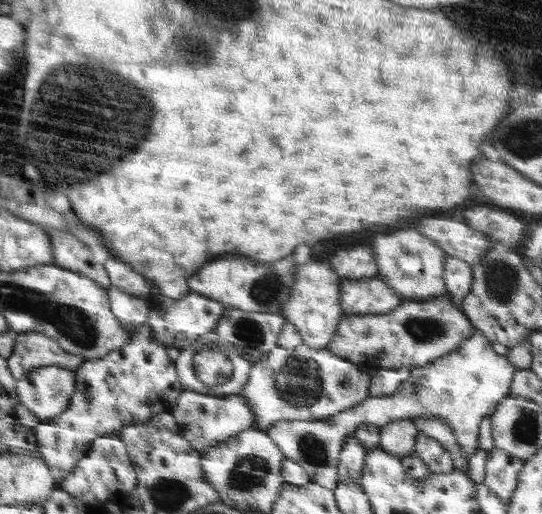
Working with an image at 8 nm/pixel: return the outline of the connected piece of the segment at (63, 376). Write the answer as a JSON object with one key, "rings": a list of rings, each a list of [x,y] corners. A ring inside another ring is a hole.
{"rings":[[[46,366],[16,382],[19,404],[41,421],[53,419],[68,409],[76,386],[75,372]]]}

